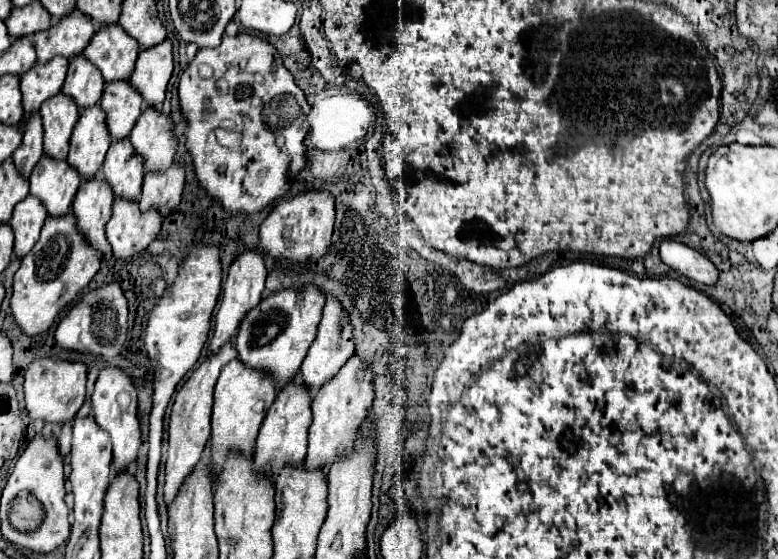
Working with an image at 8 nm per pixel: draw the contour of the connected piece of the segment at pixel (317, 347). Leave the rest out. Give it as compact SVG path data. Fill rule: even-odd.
M326 301L324 307L324 315L320 321L320 329L316 335L314 345L310 347L310 353L306 355L306 361L302 363L300 375L302 375L302 383L308 389L320 389L322 385L326 385L340 369L342 365L354 355L354 343L352 343L352 327L348 325L346 317L342 317L342 309L338 309L338 305L334 305L334 301Z

